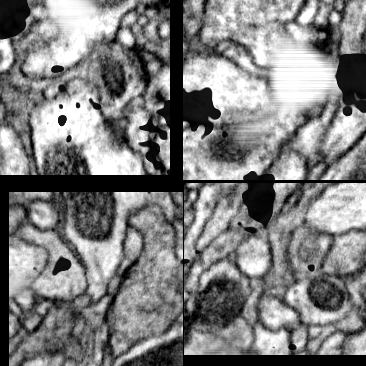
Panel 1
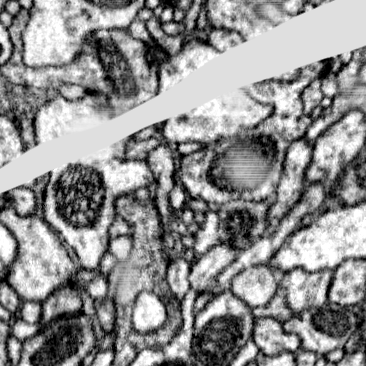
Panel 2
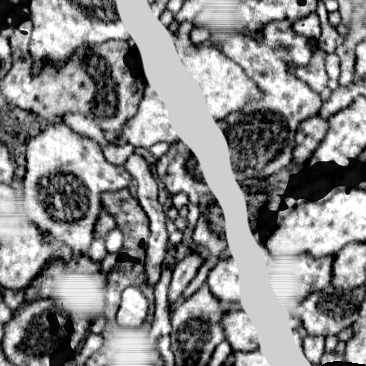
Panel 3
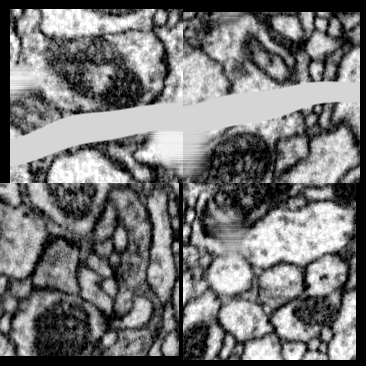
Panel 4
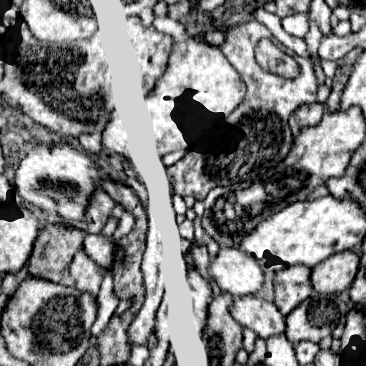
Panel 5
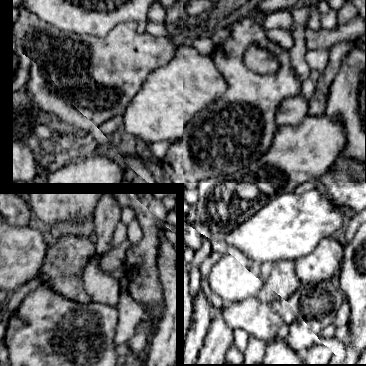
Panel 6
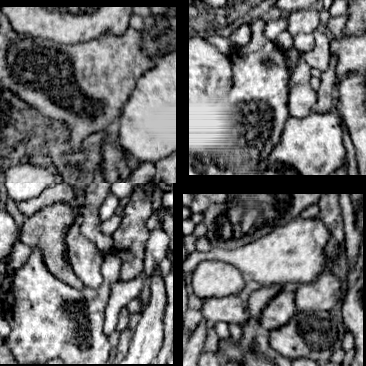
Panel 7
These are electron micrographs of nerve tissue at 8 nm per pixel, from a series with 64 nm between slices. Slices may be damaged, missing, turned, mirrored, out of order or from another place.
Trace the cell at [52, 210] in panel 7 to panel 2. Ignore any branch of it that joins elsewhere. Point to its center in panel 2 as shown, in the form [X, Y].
[70, 301]

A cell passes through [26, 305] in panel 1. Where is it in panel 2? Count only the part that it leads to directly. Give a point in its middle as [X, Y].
[10, 298]

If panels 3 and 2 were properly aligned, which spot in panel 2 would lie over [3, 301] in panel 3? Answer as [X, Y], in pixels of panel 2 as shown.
[21, 311]

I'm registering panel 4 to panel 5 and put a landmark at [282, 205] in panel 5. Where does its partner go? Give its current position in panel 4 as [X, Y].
[268, 209]

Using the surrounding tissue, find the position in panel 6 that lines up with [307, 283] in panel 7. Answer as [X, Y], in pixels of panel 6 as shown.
[303, 253]

